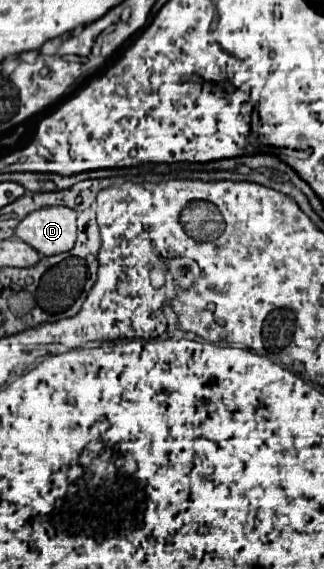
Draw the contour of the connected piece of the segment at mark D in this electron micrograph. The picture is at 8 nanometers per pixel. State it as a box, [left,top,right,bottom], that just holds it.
[16,206,76,256]

